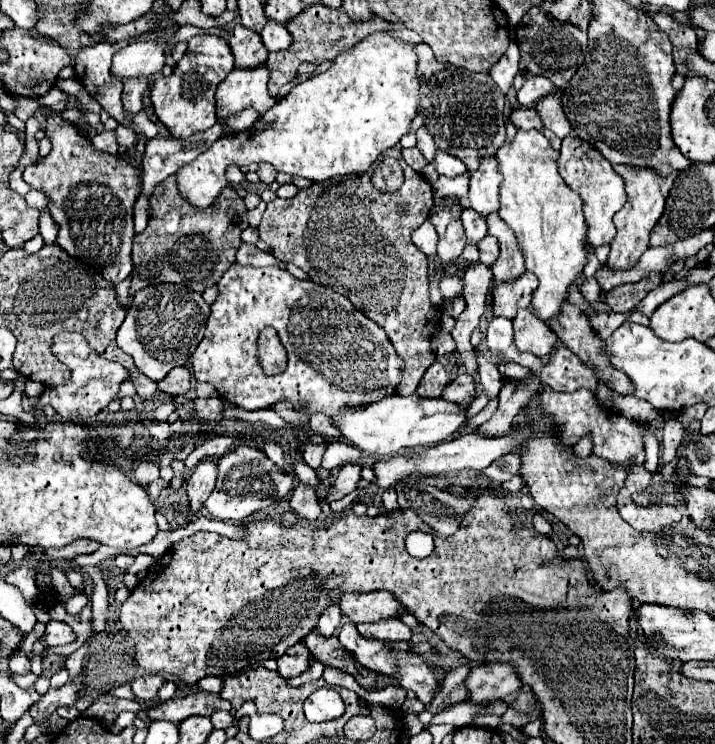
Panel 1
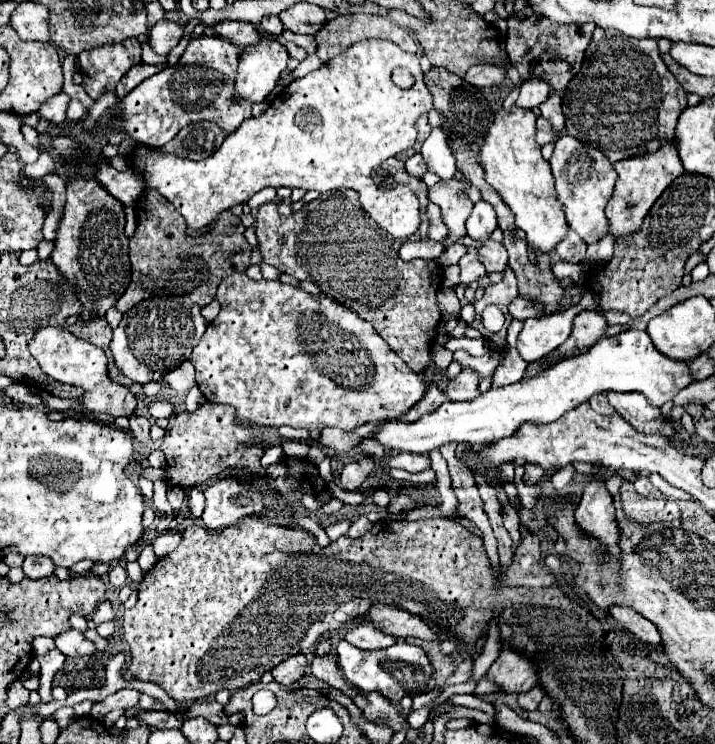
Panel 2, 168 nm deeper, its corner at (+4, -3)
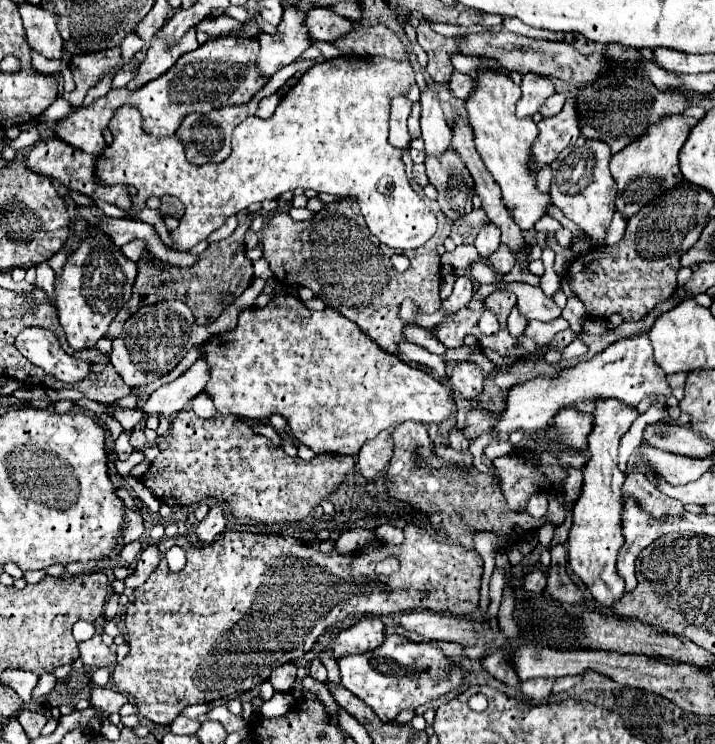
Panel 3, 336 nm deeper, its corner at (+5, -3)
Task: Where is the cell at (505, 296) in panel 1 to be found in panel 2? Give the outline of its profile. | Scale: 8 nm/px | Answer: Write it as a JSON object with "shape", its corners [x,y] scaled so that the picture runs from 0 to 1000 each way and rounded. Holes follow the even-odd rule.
{"shape":[[[724,398],[722,403],[716,403],[716,409],[710,411],[710,419],[716,422],[716,427],[722,430],[736,430],[736,427],[747,427],[750,417],[755,417],[750,409],[733,403],[730,398]]]}

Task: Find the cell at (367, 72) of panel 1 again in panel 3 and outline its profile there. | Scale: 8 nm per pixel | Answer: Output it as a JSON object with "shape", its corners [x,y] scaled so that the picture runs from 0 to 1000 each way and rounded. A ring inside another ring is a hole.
{"shape":[[[491,75],[491,78],[466,78],[449,86],[441,86],[432,97],[421,102],[421,108],[393,132],[387,151],[376,161],[365,161],[351,156],[340,161],[326,177],[326,204],[309,220],[287,220],[273,223],[259,212],[259,199],[248,183],[236,185],[211,185],[197,172],[197,153],[186,142],[169,142],[152,167],[158,180],[155,196],[150,196],[133,218],[136,242],[141,247],[180,247],[192,253],[192,263],[186,266],[186,280],[178,288],[194,288],[203,280],[203,269],[211,263],[245,263],[259,274],[259,288],[250,296],[250,304],[239,312],[242,336],[262,339],[281,323],[290,323],[295,312],[309,306],[315,296],[337,282],[345,282],[357,272],[385,269],[399,258],[415,253],[438,253],[443,258],[457,258],[469,263],[497,263],[502,280],[510,290],[510,298],[536,328],[558,336],[586,333],[592,331],[611,309],[608,288],[594,277],[586,261],[575,253],[566,223],[561,218],[558,199],[544,196],[541,175],[544,175],[544,142],[552,129],[561,129],[580,110],[578,89],[566,83],[555,83],[533,75]],[[533,237],[547,237],[550,253],[541,261],[527,255],[527,245]]]}

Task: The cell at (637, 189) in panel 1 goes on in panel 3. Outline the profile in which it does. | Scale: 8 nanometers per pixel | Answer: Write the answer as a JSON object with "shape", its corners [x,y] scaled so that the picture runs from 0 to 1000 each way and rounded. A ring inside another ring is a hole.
{"shape":[[[958,153],[927,156],[927,161],[922,161],[922,167],[913,167],[910,172],[905,172],[905,177],[894,188],[883,191],[877,199],[857,207],[852,226],[855,226],[855,234],[866,253],[860,274],[863,274],[863,282],[874,293],[883,293],[902,274],[908,274],[916,263],[947,250],[955,242],[955,234],[950,228],[950,202],[955,199],[958,188],[972,167],[975,167],[975,161],[966,156],[958,156]]]}

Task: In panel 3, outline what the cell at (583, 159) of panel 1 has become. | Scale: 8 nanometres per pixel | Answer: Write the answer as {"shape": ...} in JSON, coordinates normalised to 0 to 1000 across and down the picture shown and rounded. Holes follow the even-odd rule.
{"shape":[[[813,183],[799,199],[790,199],[771,220],[773,242],[771,242],[771,272],[801,296],[827,323],[829,328],[843,328],[846,309],[855,301],[860,285],[860,242],[852,231],[855,202],[849,194],[838,188],[821,188]]]}

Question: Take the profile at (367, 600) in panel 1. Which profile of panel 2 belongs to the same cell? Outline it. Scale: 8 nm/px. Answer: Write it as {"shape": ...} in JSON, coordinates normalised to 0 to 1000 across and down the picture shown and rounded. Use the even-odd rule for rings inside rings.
{"shape":[[[520,812],[512,831],[534,849],[545,855],[579,855],[587,860],[613,860],[613,855],[599,844],[599,839],[573,823],[559,817],[543,817],[543,812]]]}

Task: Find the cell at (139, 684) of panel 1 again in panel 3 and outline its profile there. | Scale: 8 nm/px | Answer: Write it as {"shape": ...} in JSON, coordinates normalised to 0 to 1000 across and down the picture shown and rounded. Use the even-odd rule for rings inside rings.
{"shape":[[[133,922],[133,925],[127,927],[124,944],[127,944],[127,949],[141,952],[141,954],[158,960],[158,957],[166,957],[166,952],[169,952],[172,946],[178,946],[180,938],[178,938],[178,933],[169,933],[169,930],[164,930],[164,927]]]}

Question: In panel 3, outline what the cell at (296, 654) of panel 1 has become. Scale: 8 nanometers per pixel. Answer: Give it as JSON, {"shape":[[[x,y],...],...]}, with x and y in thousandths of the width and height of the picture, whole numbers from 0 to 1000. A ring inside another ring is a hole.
{"shape":[[[393,892],[390,898],[385,898],[385,903],[379,903],[376,917],[387,930],[404,930],[413,919],[413,903],[415,903],[413,892]]]}

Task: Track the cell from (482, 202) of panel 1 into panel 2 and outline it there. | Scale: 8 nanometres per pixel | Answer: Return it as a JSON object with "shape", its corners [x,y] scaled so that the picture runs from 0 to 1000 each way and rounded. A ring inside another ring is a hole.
{"shape":[[[669,269],[660,280],[660,288],[652,296],[652,309],[655,317],[663,323],[680,323],[683,315],[694,306],[694,285],[688,280],[688,274]]]}

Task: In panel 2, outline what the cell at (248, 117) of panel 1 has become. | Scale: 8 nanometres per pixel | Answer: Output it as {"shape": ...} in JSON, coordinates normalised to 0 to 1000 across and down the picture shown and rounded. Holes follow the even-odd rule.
{"shape":[[[305,48],[269,51],[246,89],[232,89],[227,97],[201,108],[171,132],[165,145],[173,167],[168,169],[182,177],[185,188],[201,191],[213,199],[229,196],[252,177],[252,172],[280,161],[297,161],[316,180],[324,180],[338,161],[352,156],[352,142],[347,148],[324,148],[327,102],[336,70],[336,62]]]}

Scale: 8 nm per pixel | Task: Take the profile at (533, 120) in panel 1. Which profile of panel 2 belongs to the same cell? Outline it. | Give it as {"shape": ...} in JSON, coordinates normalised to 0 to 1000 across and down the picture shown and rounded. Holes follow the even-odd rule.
{"shape":[[[752,156],[750,159],[750,191],[758,196],[764,191],[775,191],[775,180],[772,180],[772,169],[764,164],[764,159]]]}

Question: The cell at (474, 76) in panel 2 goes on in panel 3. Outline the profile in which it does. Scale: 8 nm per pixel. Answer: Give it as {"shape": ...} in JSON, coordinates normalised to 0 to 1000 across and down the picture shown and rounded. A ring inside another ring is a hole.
{"shape":[[[634,97],[634,99],[631,99],[631,105],[628,105],[628,121],[631,121],[631,126],[634,126],[636,132],[650,134],[650,132],[653,132],[653,126],[659,126],[662,116],[664,116],[664,110],[662,110],[662,105],[659,105],[659,102],[653,102],[653,99]]]}

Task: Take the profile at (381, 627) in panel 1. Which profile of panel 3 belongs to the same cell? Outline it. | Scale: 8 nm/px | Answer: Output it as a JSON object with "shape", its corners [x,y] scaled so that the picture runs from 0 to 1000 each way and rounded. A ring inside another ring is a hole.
{"shape":[[[510,831],[499,836],[497,841],[474,849],[463,866],[466,882],[477,884],[485,879],[499,876],[516,876],[536,866],[538,860],[538,844],[530,831]]]}

